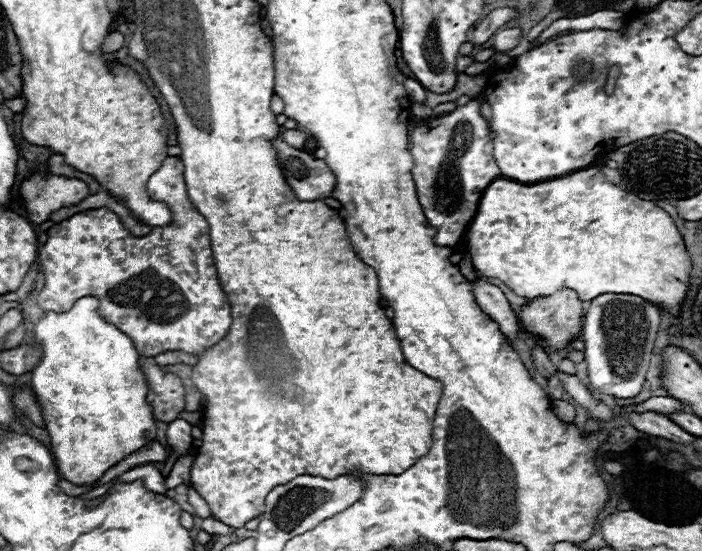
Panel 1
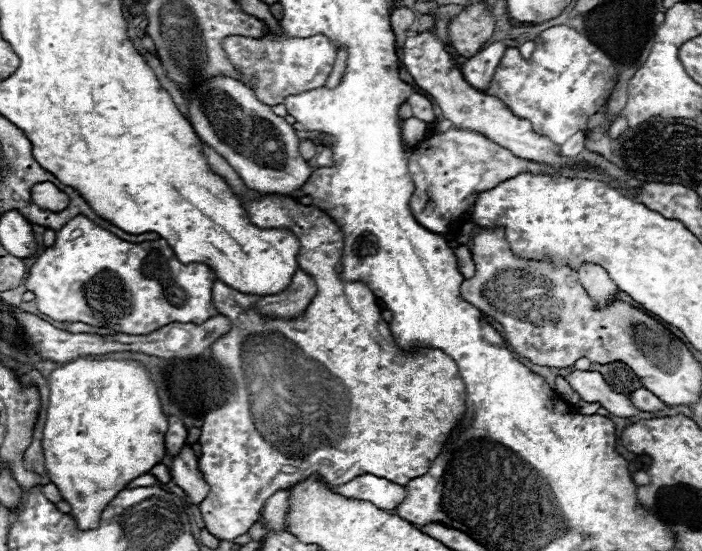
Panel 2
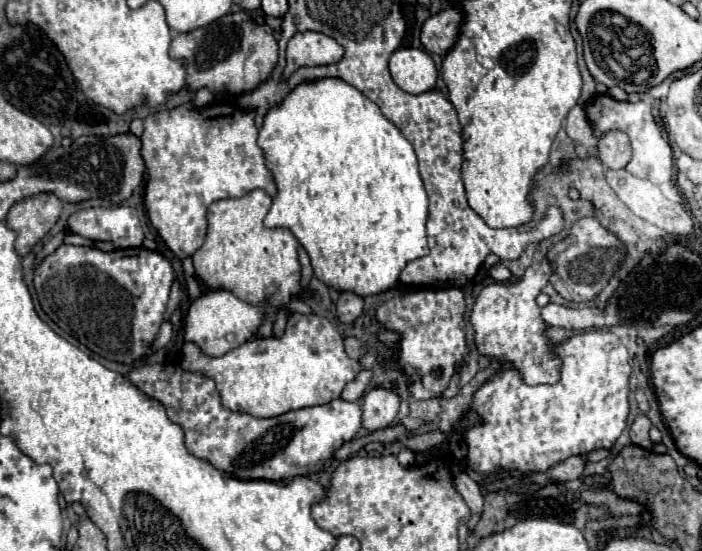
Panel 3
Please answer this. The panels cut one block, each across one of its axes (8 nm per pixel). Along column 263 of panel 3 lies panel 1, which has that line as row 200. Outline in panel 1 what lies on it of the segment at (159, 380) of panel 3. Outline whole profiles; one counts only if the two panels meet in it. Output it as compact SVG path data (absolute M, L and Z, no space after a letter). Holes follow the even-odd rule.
M470 100L446 116L418 122L410 132L410 154L414 158L412 176L426 220L436 228L434 244L454 248L476 214L482 192L500 176L492 156L488 120L480 114L480 104Z

